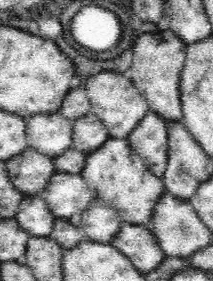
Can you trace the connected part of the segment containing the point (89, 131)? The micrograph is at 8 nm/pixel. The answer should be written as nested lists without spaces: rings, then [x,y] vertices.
[[[94,113],[73,120],[72,149],[88,154],[98,150],[109,138],[108,129]]]

